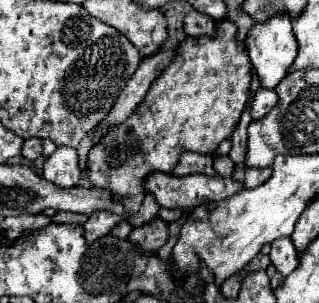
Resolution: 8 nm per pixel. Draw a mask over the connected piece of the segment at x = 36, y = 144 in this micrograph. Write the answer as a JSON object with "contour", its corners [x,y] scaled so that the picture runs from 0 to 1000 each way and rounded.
{"contour":[[[91,455],[72,469],[72,488],[66,488],[66,515],[85,521],[85,528],[110,528],[129,515],[129,462],[122,455]]]}

